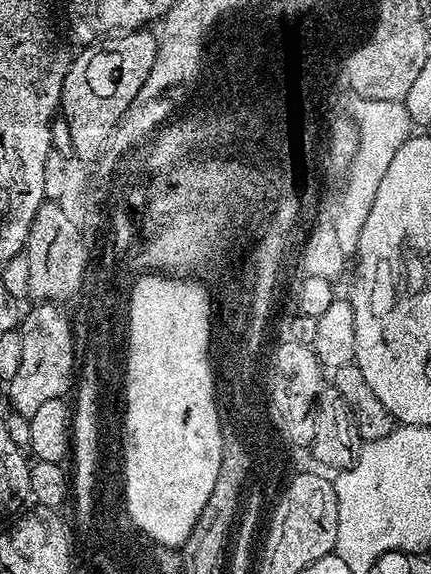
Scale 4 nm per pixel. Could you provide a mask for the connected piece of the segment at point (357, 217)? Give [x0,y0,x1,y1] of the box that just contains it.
[339,101,413,256]

